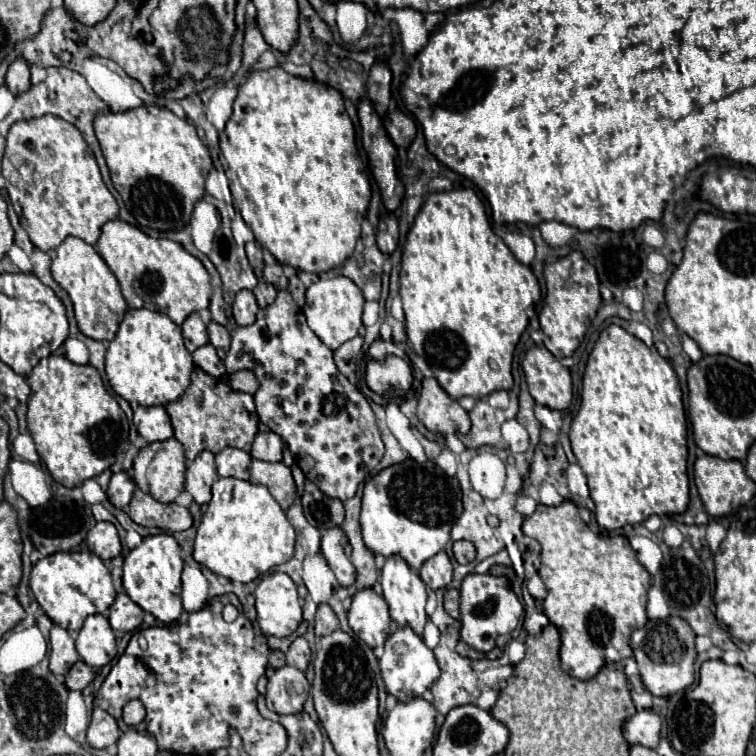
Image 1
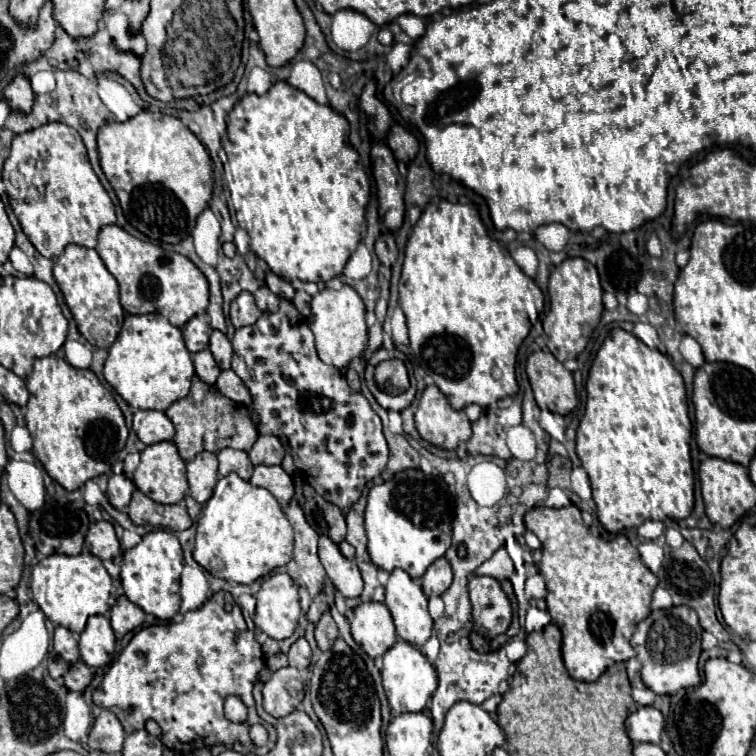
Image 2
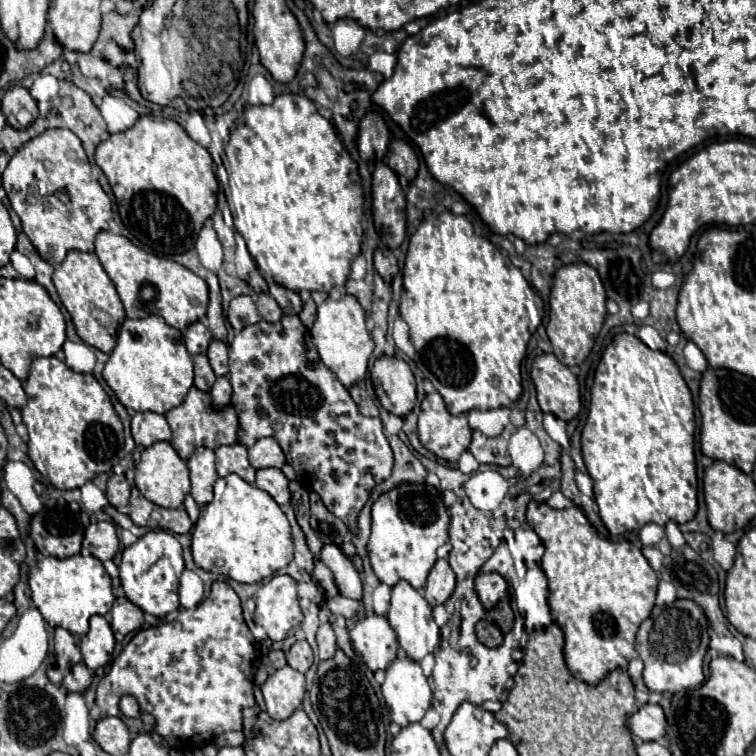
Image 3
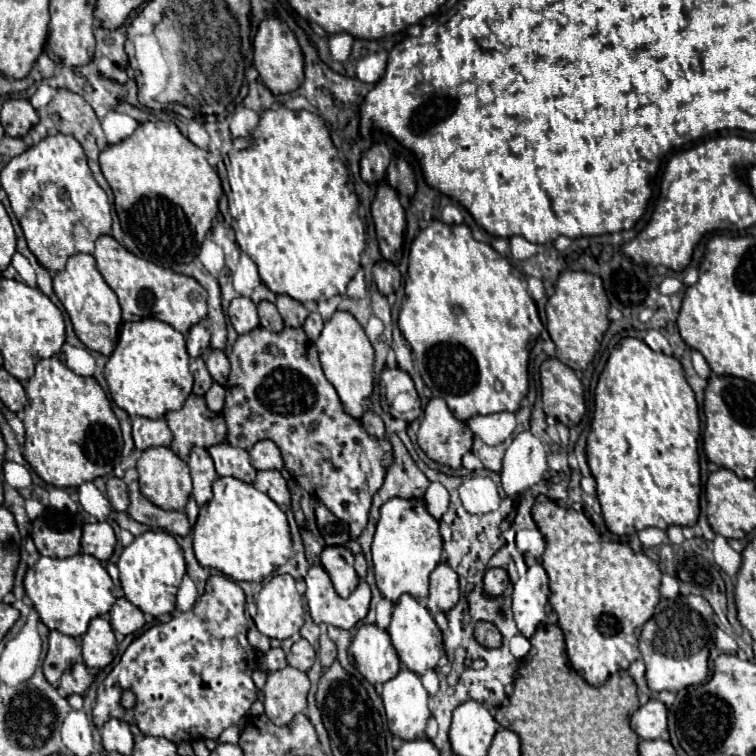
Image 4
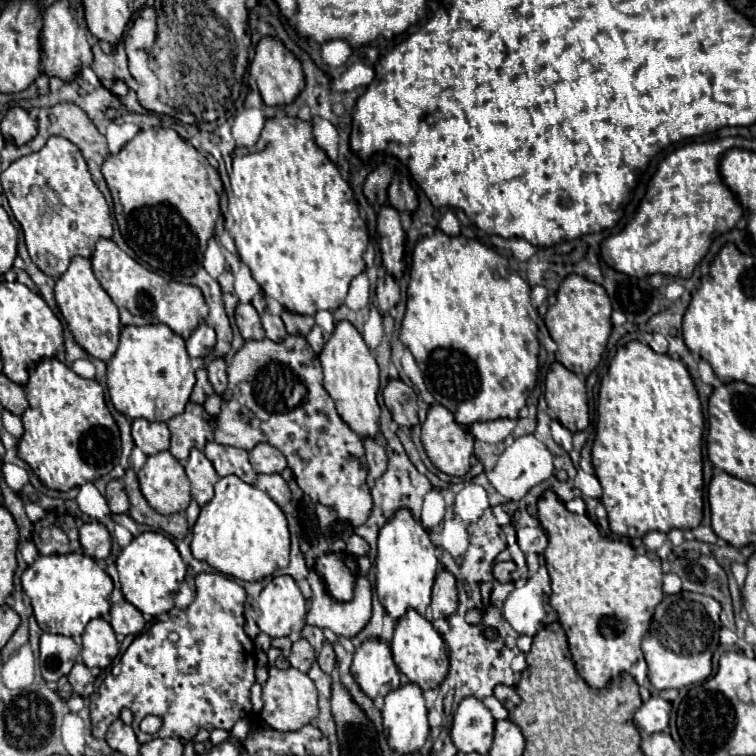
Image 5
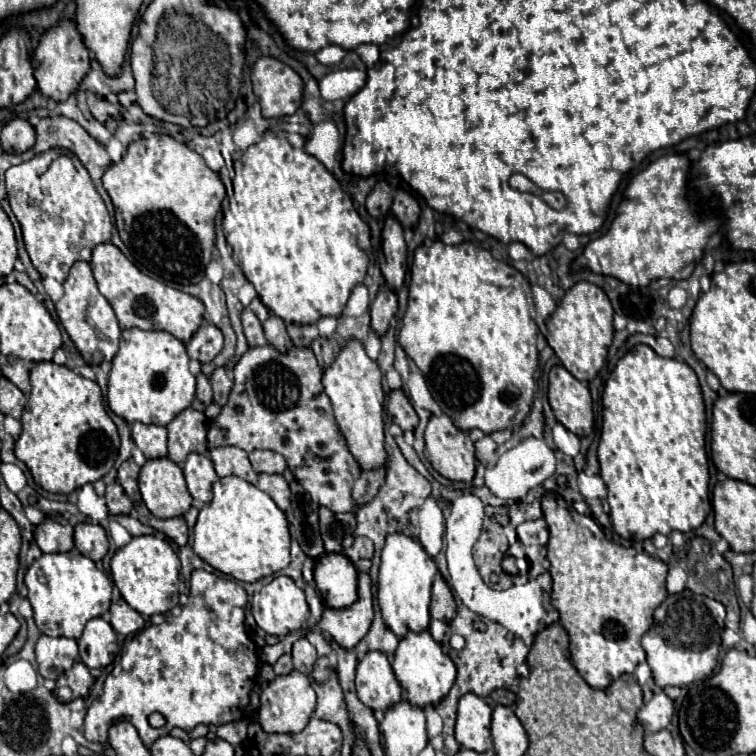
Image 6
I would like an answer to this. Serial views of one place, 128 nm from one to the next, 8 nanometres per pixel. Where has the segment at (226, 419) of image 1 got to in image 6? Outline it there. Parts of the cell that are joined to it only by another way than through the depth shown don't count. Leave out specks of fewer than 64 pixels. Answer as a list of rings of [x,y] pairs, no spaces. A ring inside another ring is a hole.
[[[186,408],[168,426],[168,458],[178,466],[184,464],[190,452],[206,452],[206,432],[210,420],[204,412]]]

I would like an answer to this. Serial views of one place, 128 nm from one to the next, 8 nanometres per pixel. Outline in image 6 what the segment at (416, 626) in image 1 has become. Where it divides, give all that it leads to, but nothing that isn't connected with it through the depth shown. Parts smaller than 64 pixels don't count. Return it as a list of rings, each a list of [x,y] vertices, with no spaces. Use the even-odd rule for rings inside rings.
[[[424,630],[420,634],[408,632],[408,636],[404,636],[400,640],[392,668],[394,668],[394,674],[400,682],[400,686],[406,690],[406,700],[416,708],[438,706],[448,696],[448,692],[456,680],[454,662],[450,660],[448,654],[444,654],[442,646],[432,640],[428,630]]]

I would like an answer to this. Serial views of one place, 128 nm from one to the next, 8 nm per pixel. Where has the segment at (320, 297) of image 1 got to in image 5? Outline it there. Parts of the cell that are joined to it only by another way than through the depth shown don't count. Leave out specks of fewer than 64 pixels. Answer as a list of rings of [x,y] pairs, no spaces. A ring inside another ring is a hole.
[[[350,322],[336,324],[332,338],[320,352],[320,362],[324,370],[324,390],[336,404],[340,418],[362,438],[376,438],[380,432],[380,406],[376,392],[380,388],[380,370],[374,360],[372,350],[366,346],[360,332]]]

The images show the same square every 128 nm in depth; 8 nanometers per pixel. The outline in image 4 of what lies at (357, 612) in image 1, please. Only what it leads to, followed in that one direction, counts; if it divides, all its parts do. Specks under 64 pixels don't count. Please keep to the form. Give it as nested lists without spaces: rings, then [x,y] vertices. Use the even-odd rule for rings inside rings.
[[[364,624],[350,644],[356,670],[372,684],[384,684],[400,672],[400,660],[386,630]]]

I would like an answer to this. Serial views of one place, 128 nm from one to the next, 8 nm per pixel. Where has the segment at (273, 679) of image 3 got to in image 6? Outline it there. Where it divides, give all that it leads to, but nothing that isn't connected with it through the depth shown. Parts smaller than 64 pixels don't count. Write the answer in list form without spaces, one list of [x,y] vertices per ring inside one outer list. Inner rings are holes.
[[[294,670],[288,676],[276,676],[260,694],[260,710],[258,710],[258,722],[262,726],[264,732],[270,734],[280,734],[280,732],[288,732],[288,734],[296,734],[302,732],[304,726],[308,724],[310,716],[314,714],[316,708],[316,694],[312,690],[310,678],[300,674],[298,670]]]

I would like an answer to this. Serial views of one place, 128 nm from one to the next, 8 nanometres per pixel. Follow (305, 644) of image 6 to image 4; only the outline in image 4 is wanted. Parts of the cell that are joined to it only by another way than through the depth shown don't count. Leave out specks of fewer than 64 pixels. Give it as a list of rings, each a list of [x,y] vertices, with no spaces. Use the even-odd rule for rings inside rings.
[[[300,638],[298,642],[294,642],[294,646],[292,646],[290,654],[288,654],[288,664],[302,670],[302,672],[308,672],[312,668],[312,664],[314,664],[314,658],[316,658],[314,648],[308,644],[308,640]]]

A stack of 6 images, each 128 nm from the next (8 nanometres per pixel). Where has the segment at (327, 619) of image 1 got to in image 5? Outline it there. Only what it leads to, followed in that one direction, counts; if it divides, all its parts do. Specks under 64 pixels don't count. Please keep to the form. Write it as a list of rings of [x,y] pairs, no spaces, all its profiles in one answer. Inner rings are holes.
[[[324,642],[322,650],[320,650],[320,654],[318,654],[318,664],[320,664],[320,668],[322,668],[326,674],[330,674],[332,668],[334,668],[334,664],[336,664],[334,650],[332,650],[332,646],[330,646],[328,642]]]

